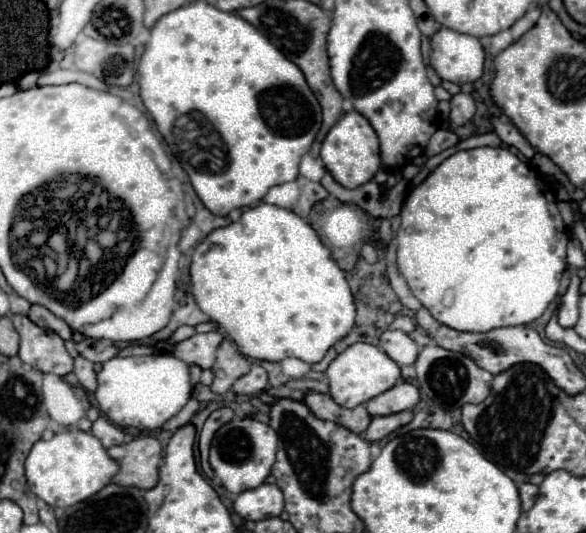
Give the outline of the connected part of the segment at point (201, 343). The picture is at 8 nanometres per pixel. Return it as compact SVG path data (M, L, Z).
M219 331L197 333L197 335L177 343L173 349L173 355L177 355L187 365L211 369L215 363L215 351L217 351L221 341L223 341L223 335Z

